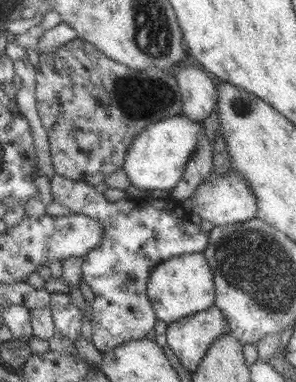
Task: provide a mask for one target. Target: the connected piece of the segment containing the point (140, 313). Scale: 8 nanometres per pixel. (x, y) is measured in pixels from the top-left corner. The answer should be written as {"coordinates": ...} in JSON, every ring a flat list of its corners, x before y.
{"coordinates":[[52,173,48,180,52,200,70,209,70,214,82,214,100,222,104,229,98,246,82,257,82,280,93,293,90,342,102,354,124,342,144,338,157,321,146,295,151,270,171,256,202,252,208,244,208,233,201,232,191,213,169,197,141,196,112,202,91,185,59,174]]}

